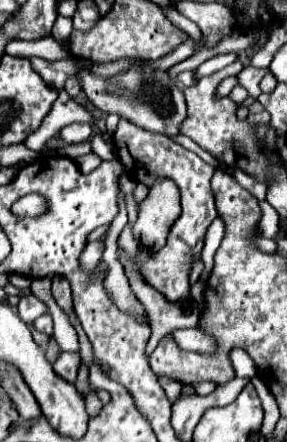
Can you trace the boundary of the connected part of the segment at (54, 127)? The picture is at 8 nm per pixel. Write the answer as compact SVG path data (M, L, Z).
M66 91L60 93L60 97L56 99L50 113L52 115L42 121L42 127L38 131L34 131L28 139L24 139L24 145L28 149L40 151L50 137L54 137L62 127L66 127L70 123L90 123L94 125L97 121L84 107L80 107L76 101L72 101Z

